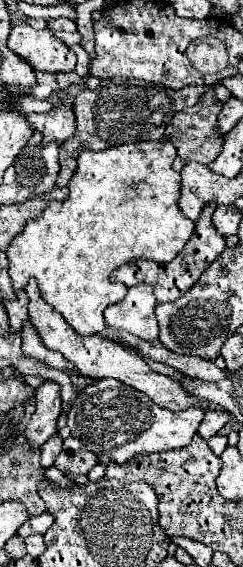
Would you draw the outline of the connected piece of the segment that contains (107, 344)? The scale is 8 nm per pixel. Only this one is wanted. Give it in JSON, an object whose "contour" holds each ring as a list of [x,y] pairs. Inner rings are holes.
{"contour":[[[33,277],[29,279],[29,283],[25,285],[25,293],[29,297],[29,317],[31,317],[31,323],[35,325],[35,331],[37,335],[41,337],[43,345],[47,345],[47,349],[53,349],[53,351],[59,351],[67,361],[71,361],[81,373],[93,377],[93,379],[105,379],[105,377],[113,377],[137,391],[143,391],[145,395],[149,395],[159,407],[165,407],[165,409],[171,409],[171,411],[183,411],[187,407],[193,407],[193,405],[201,405],[205,411],[209,409],[221,409],[209,401],[199,401],[197,397],[189,395],[177,381],[173,381],[171,377],[167,375],[161,375],[161,373],[155,373],[141,355],[137,355],[135,351],[127,351],[123,349],[119,343],[113,343],[113,341],[107,341],[99,335],[89,335],[89,337],[81,337],[79,333],[75,333],[67,321],[57,313],[53,311],[39,295],[39,289],[37,289],[37,283],[33,281]]]}

